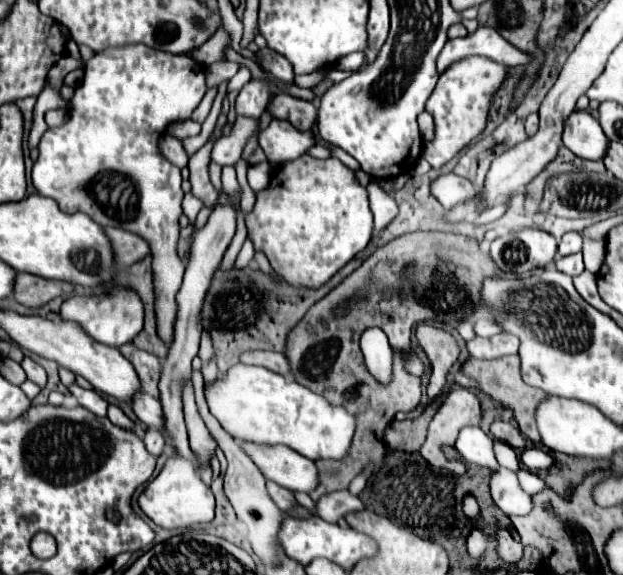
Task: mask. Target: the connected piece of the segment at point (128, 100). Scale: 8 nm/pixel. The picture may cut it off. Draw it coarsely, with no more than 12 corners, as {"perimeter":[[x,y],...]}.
{"perimeter":[[145,45],[95,53],[33,185],[145,235],[173,341],[181,169],[159,137],[205,71]]}

